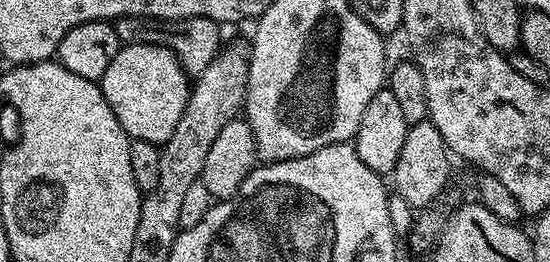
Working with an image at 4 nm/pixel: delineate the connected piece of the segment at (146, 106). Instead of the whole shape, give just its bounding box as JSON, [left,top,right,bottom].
[98,44,190,146]

